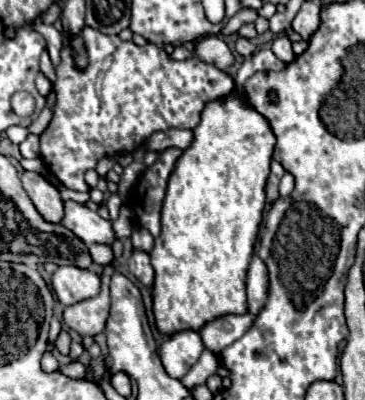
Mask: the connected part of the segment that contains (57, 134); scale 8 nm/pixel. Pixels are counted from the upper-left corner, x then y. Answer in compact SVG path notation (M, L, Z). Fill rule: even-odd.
M83 27L81 35L85 51L87 51L87 67L75 69L71 59L71 37L63 37L61 63L57 67L57 105L53 109L53 119L49 127L41 133L39 153L47 163L49 171L73 191L89 193L85 183L85 171L95 169L101 157L113 157L117 153L131 153L133 145L143 145L155 131L167 129L193 129L199 123L199 111L207 99L219 99L219 95L227 95L233 87L233 79L219 71L215 65L199 61L195 55L185 61L171 61L167 53L147 43L145 47L137 47L133 41L121 41L119 37L99 35L99 31L91 27Z

